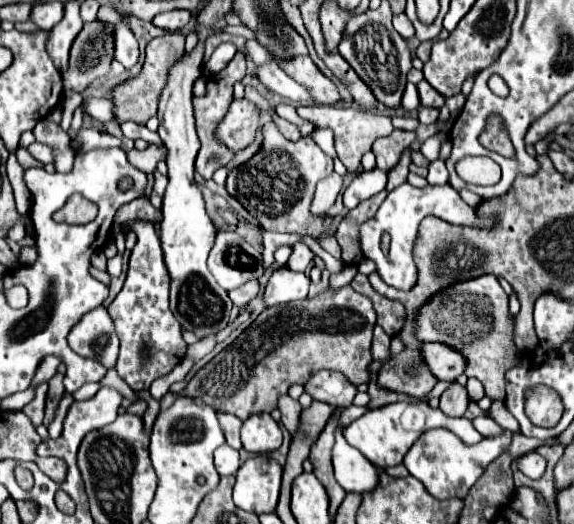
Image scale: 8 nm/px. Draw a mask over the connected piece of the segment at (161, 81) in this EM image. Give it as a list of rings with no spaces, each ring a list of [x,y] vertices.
[[[165,35],[165,37],[157,37],[147,45],[147,57],[143,63],[143,69],[137,77],[127,79],[123,85],[113,87],[111,91],[111,99],[113,99],[113,115],[115,121],[121,125],[125,121],[135,121],[145,125],[149,121],[149,117],[153,117],[157,113],[157,105],[159,105],[159,95],[161,89],[167,85],[167,75],[169,69],[181,59],[181,55],[185,55],[185,37],[183,35]]]

